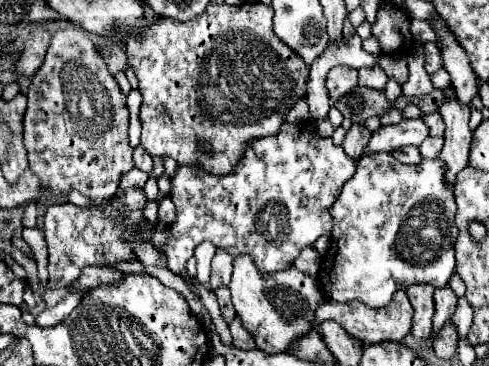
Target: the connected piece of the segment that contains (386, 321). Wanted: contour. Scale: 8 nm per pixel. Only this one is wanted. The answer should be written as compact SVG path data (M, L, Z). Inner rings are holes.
M397 290L393 294L393 300L385 308L369 308L361 302L335 302L335 300L321 300L321 308L317 308L317 324L325 320L337 320L353 338L365 342L365 344L377 344L377 342L401 342L409 332L411 332L411 318L413 318L413 308L409 304L409 298L405 290Z

